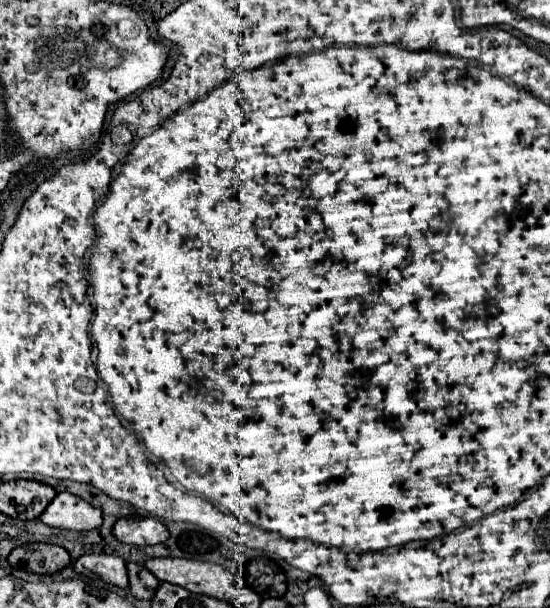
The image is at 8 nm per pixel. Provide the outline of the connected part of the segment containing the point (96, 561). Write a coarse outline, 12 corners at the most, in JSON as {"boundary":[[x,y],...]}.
{"boundary":[[85,554],[75,572],[127,588],[125,560],[111,554]]}

